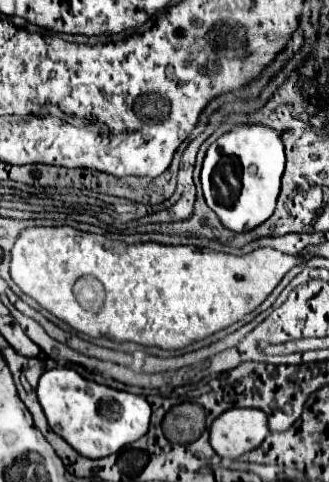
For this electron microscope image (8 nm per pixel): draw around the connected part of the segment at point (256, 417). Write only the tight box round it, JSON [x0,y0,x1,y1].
[210,409,268,459]

